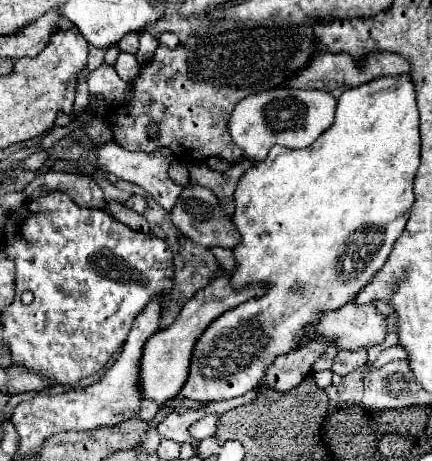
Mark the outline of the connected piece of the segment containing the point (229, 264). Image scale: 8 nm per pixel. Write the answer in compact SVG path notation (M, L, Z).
M212 247L210 251L212 251L212 255L216 255L216 259L220 261L220 265L224 267L224 271L226 271L226 273L234 269L234 261L232 261L234 257L232 257L232 253L230 253L230 251L226 251L226 249L222 249L222 247Z

